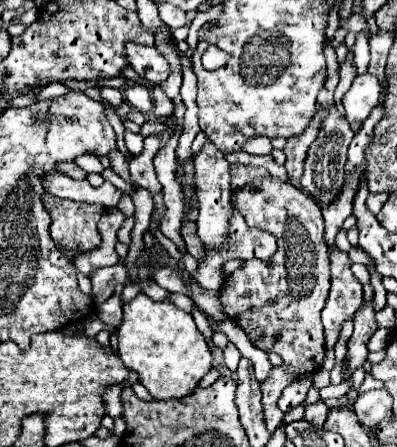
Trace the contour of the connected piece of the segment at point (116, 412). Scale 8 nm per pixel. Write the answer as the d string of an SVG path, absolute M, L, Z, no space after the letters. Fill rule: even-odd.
M112 384L108 390L104 390L104 404L106 404L106 414L112 418L124 418L124 408L120 402L120 392L122 384Z

